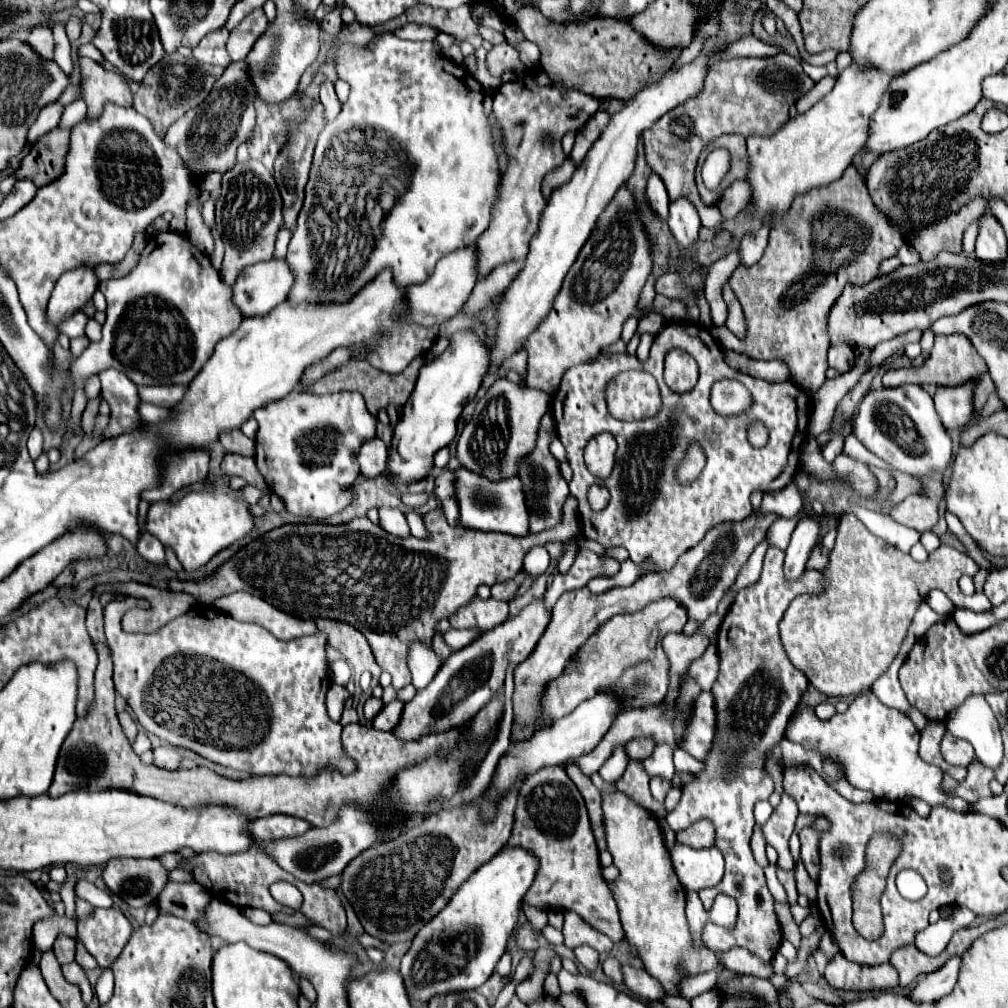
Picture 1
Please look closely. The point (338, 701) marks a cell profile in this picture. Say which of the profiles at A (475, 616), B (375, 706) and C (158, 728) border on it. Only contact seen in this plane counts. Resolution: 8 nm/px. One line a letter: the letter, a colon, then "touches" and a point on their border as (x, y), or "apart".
A: apart
B: apart
C: touches (325, 706)

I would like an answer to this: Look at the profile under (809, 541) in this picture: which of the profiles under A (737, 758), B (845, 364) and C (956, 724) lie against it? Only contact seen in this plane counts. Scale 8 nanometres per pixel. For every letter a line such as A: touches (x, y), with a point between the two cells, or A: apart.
A: touches (783, 570)
B: apart
C: apart

